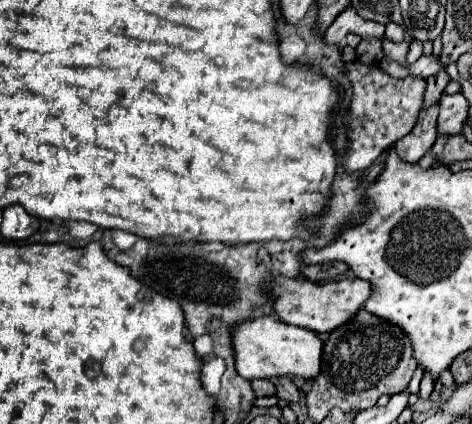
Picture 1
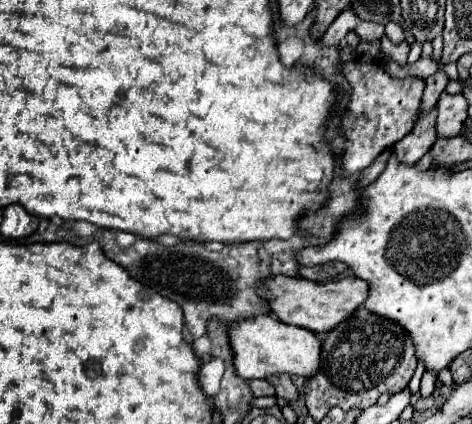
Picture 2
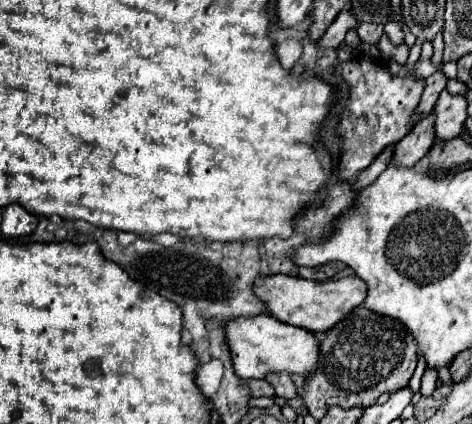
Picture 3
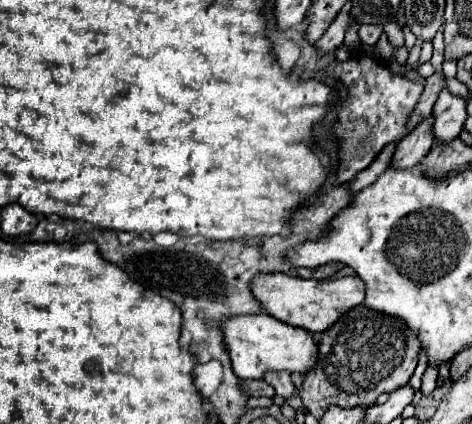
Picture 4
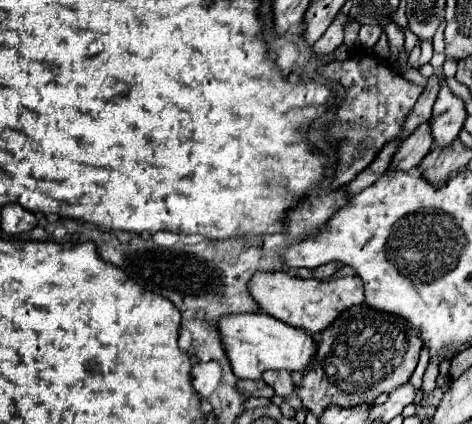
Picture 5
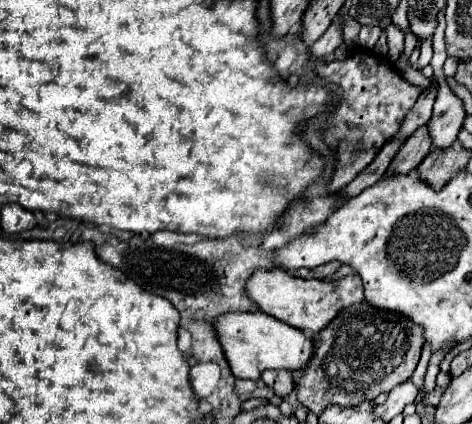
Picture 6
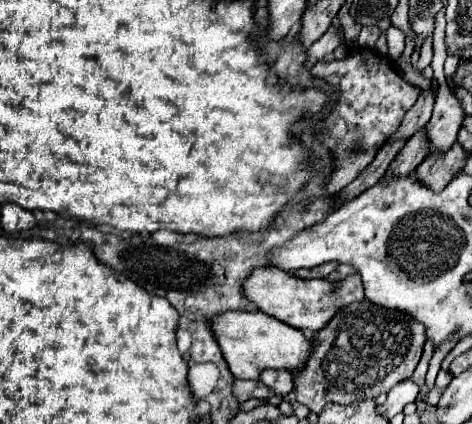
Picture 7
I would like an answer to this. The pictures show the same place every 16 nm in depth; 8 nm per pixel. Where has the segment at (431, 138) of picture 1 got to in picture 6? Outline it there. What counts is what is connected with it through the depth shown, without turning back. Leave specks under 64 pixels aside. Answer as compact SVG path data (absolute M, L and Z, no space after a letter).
M424 124L408 140L404 140L390 164L390 172L410 172L416 168L430 152L430 144L432 140L428 140L428 124Z

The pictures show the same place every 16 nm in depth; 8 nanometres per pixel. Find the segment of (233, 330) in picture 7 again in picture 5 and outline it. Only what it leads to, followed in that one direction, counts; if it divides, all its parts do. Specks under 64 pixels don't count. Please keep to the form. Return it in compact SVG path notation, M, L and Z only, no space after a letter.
M258 312L258 314L232 314L232 316L226 316L226 318L220 318L220 334L222 334L222 340L224 340L224 346L226 346L226 352L228 352L228 358L230 358L230 364L232 364L232 372L238 376L238 378L252 378L252 380L258 380L262 378L262 374L266 370L288 370L288 372L306 372L312 368L314 364L314 356L316 356L316 344L314 344L314 338L310 334L306 334L304 330L300 328L292 328L284 322L278 322L274 316L266 314L266 312Z

